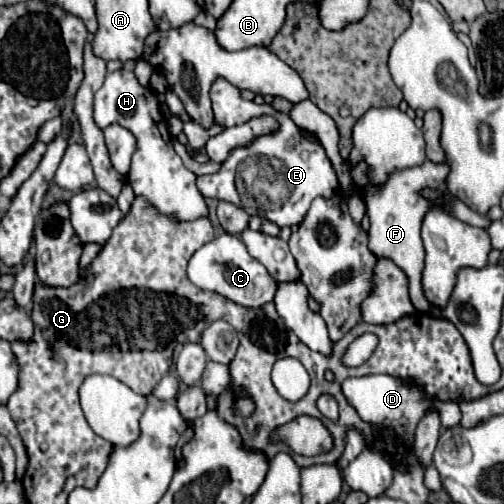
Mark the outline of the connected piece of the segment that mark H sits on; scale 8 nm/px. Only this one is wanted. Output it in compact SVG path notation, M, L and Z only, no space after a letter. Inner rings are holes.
M121 68L105 76L103 86L95 92L95 124L101 130L111 124L121 124L137 138L137 154L133 154L131 172L127 176L127 182L137 196L145 196L161 214L175 220L195 220L199 216L207 216L207 204L195 182L197 176L187 170L175 154L155 92L151 88L143 88L133 72Z

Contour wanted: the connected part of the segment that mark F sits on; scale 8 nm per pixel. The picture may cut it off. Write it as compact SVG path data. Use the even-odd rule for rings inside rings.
M363 160L355 166L351 166L351 180L361 190L361 196L367 206L367 216L371 220L369 250L377 258L393 260L407 274L409 296L411 296L413 306L419 312L431 310L431 304L427 302L427 298L423 296L423 290L421 290L421 272L423 272L423 256L425 256L423 242L421 242L421 224L423 224L425 212L429 212L429 208L443 208L451 200L455 200L455 196L449 192L449 188L445 188L447 176L449 176L449 166L445 162L433 164L431 160L425 160L419 166L395 170L387 176L387 180L383 184L375 184L375 182L371 182L369 168ZM425 188L431 188L433 192L437 192L439 198L437 200L425 198L423 196Z

